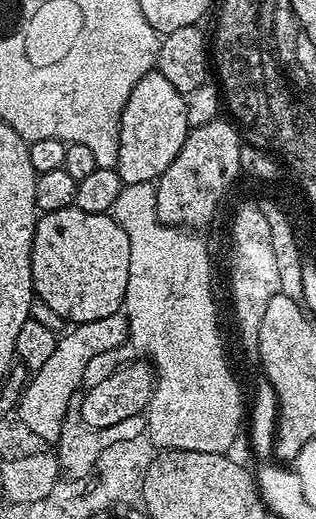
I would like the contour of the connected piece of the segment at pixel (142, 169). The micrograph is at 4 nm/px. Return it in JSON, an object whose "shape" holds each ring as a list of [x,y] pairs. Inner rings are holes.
{"shape":[[[149,71],[135,89],[131,89],[131,97],[127,97],[127,105],[121,114],[116,165],[119,177],[127,185],[156,184],[161,174],[179,156],[190,130],[185,96],[160,71]]]}

